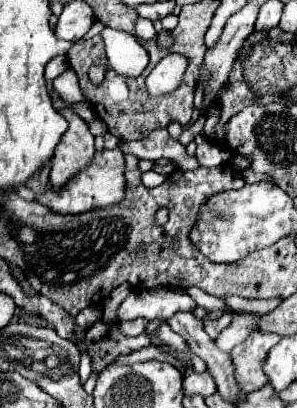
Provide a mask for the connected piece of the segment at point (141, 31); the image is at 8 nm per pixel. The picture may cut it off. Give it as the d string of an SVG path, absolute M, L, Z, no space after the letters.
M139 17L135 23L135 31L138 38L148 41L157 36L153 23L145 18Z

